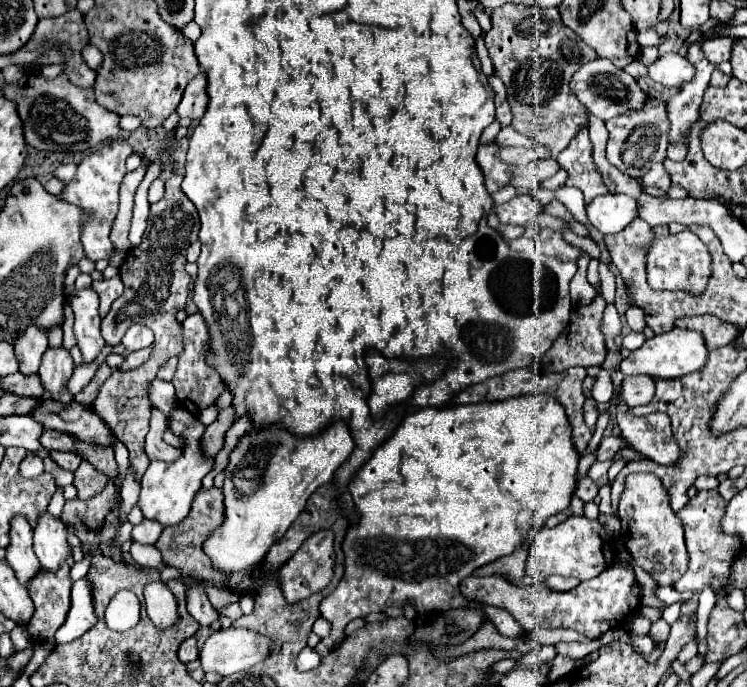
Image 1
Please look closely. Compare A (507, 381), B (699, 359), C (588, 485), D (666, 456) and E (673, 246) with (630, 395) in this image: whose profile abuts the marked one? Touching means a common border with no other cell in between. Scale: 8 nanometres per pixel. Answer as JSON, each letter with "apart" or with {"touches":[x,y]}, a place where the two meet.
{"A":"apart","B":{"touches":[643,374]},"C":"apart","D":{"touches":[624,403]},"E":"apart"}

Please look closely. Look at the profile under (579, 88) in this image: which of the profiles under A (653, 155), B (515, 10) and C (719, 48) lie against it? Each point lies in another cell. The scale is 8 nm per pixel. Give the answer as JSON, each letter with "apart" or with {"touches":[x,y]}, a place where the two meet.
{"A":{"touches":[627,110]},"B":{"touches":[572,90]},"C":"apart"}

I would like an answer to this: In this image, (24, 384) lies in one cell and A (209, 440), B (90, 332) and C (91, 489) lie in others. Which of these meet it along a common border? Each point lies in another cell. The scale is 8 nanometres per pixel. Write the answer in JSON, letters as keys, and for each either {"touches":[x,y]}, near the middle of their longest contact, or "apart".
{"A":"apart","B":"apart","C":"apart"}

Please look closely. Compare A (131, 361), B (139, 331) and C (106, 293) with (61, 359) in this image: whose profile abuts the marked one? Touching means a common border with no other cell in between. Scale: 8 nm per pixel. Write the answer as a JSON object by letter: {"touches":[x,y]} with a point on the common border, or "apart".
{"A":"apart","B":"apart","C":"apart"}

